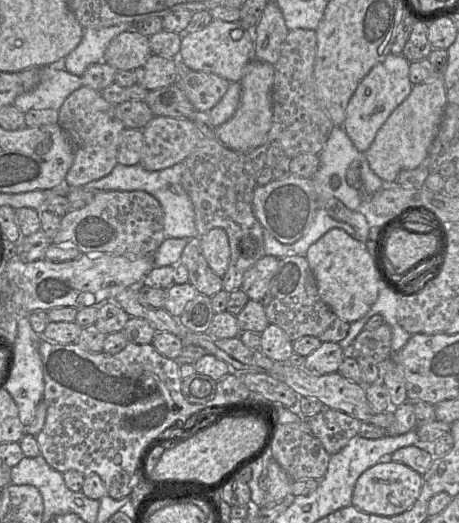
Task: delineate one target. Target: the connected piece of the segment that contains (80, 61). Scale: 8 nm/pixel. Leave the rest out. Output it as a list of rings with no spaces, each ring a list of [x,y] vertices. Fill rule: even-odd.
[[[132,23],[87,28],[80,44],[60,64],[67,72],[81,77],[89,66],[104,61],[105,51],[116,36],[130,30],[133,30]]]

